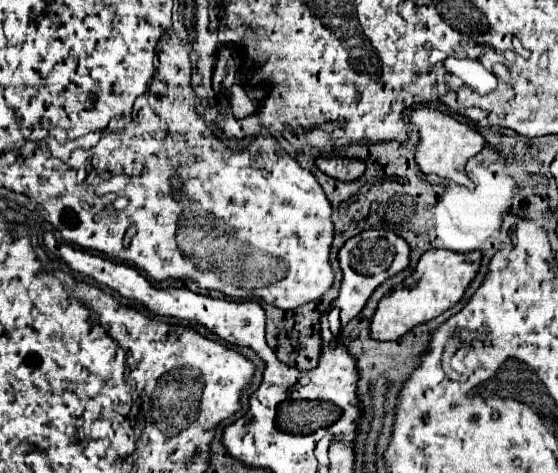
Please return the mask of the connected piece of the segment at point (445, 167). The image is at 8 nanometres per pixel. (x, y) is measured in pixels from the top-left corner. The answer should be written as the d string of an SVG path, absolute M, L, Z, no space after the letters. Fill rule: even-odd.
M436 106L420 108L420 110L412 112L410 120L420 130L420 144L416 148L416 162L418 162L420 170L424 174L434 174L438 178L452 180L466 188L474 188L474 182L468 178L464 166L472 156L476 156L484 148L484 144L486 144L484 136L478 130L474 130L472 126L458 122L456 118L452 118L450 114L442 112Z

